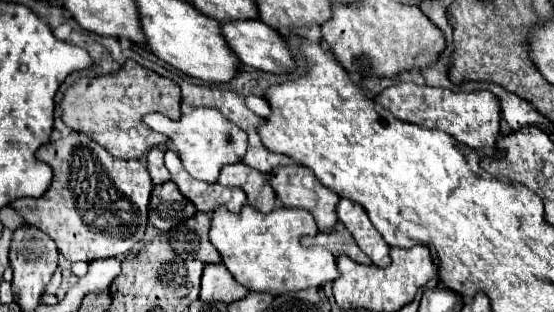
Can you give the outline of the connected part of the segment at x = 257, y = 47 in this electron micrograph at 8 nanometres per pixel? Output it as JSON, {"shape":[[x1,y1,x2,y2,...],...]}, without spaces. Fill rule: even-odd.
{"shape":[[249,19,249,21,233,21,233,23,221,23,223,35,229,43,229,47,237,53,243,65,255,67,259,71,283,75,283,73,293,73,297,69,297,63,293,59,291,49,287,47,285,39,279,35,279,31,267,27,261,23,261,19]]}

